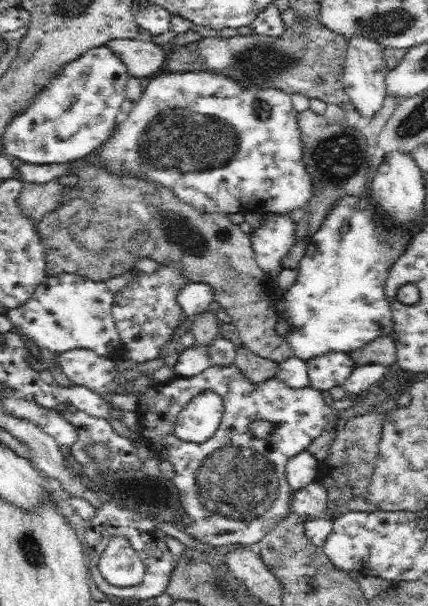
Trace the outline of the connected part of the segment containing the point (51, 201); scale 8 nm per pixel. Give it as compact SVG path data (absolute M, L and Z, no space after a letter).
M58 180L37 184L22 181L22 191L16 197L21 212L37 225L52 209L58 207L65 187Z

